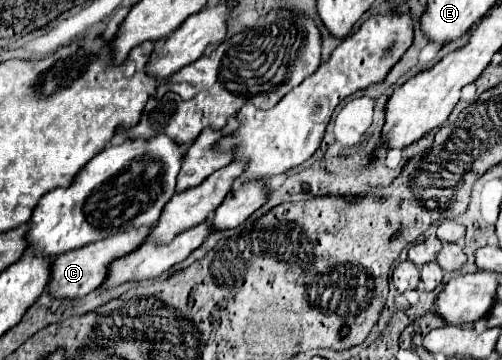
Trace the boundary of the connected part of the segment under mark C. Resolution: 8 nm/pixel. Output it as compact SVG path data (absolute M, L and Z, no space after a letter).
M154 225L152 227L140 227L140 229L134 229L134 231L124 231L122 235L112 235L110 239L102 239L102 241L90 243L82 249L58 255L52 263L48 293L54 295L54 297L78 299L78 297L84 297L84 295L96 291L106 281L110 263L114 263L116 259L122 259L122 257L130 255L132 251L136 251L146 241L146 235L150 233L150 229L154 229Z

